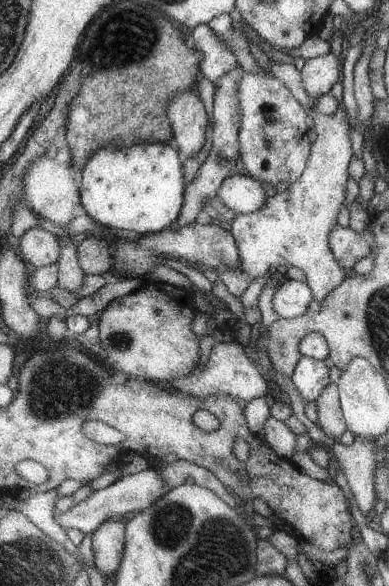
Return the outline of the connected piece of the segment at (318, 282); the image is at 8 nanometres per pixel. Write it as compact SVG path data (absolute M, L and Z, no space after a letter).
M271 60L270 74L287 87L294 99L300 103L300 107L304 109L304 113L312 119L312 129L316 133L316 137L314 137L314 142L310 144L308 159L306 159L302 175L294 183L289 183L282 193L275 193L273 196L268 197L256 211L246 214L235 214L234 219L230 221L230 229L228 231L237 245L240 258L239 267L244 270L244 273L247 273L251 278L266 277L270 267L276 268L278 265L284 265L284 267L288 268L293 265L304 273L304 281L309 285L314 301L319 301L326 297L334 287L340 285L340 282L348 275L340 269L332 255L332 251L330 251L328 233L336 224L336 215L340 211L340 205L345 204L345 185L346 180L349 178L347 176L347 167L353 156L348 137L349 124L347 123L343 103L340 103L336 111L328 116L316 113L312 109L315 99L312 99L304 91L301 84L300 71L296 70L294 64Z

